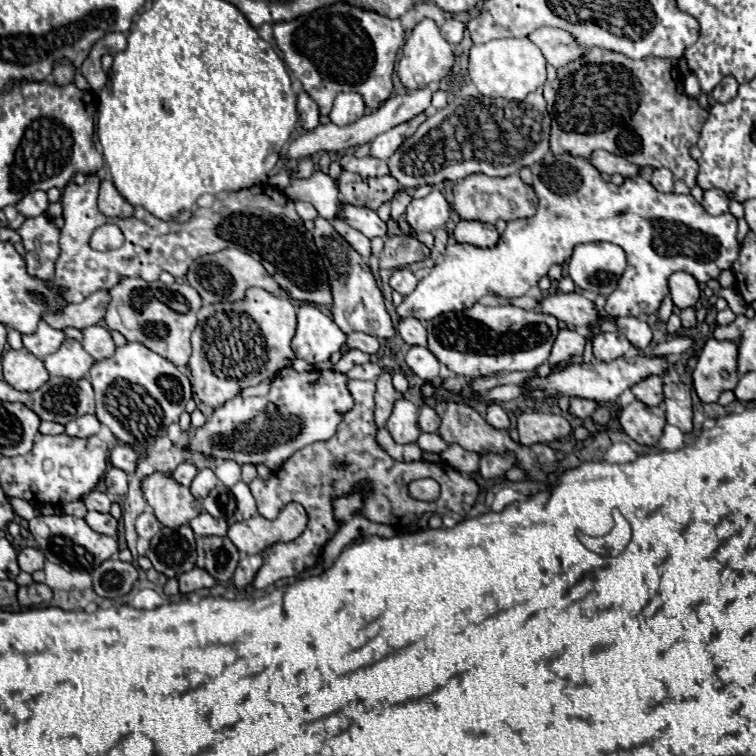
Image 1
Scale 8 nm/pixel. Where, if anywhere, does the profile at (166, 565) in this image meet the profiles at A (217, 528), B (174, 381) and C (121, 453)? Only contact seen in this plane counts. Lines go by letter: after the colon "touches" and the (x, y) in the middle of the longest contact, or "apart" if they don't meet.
A: touches (192, 530)
B: apart
C: apart

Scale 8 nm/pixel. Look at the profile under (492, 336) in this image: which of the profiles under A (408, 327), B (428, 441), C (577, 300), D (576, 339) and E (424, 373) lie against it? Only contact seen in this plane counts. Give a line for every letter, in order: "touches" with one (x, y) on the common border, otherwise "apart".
A: touches (426, 334)
B: apart
C: touches (549, 314)
D: touches (552, 344)
E: touches (435, 356)

